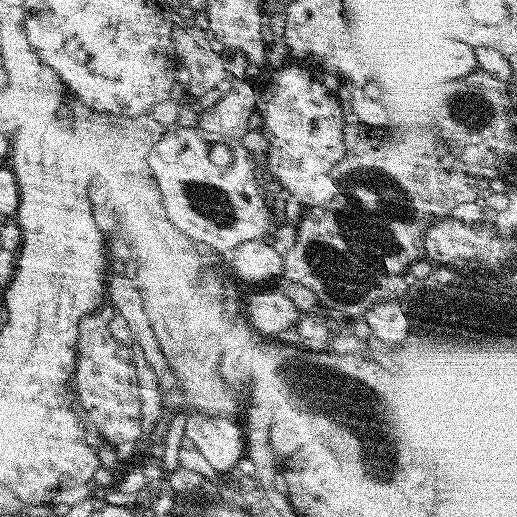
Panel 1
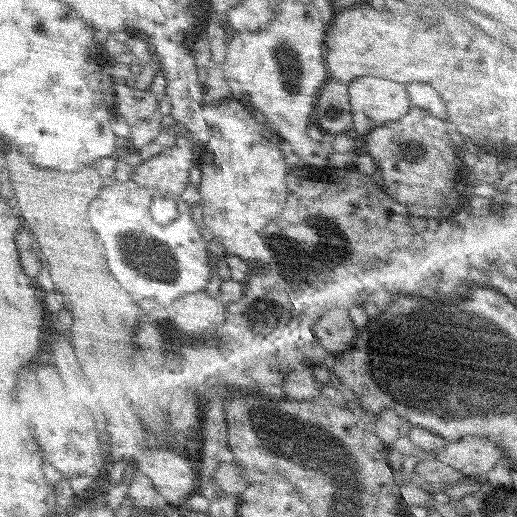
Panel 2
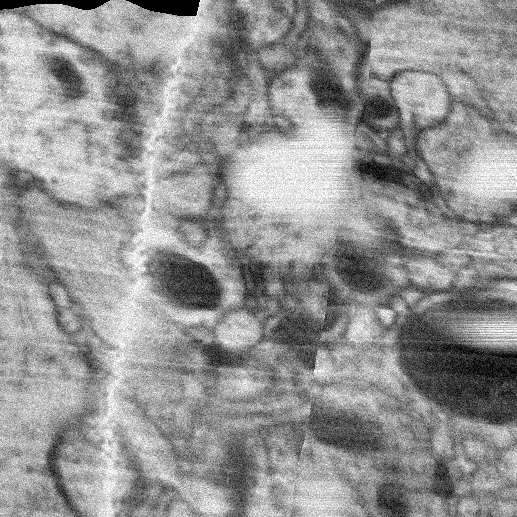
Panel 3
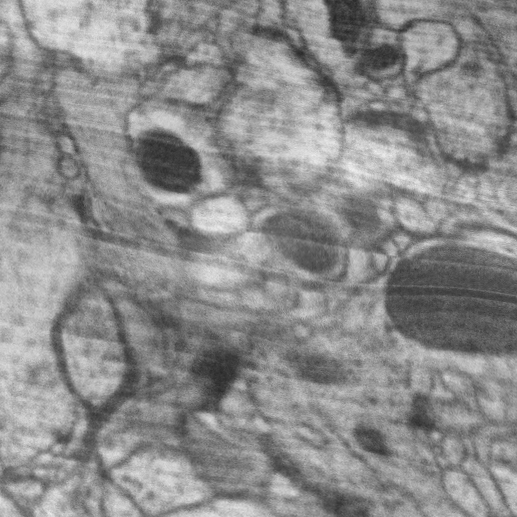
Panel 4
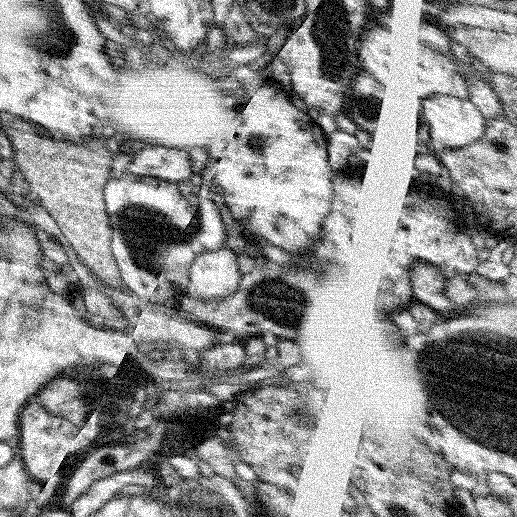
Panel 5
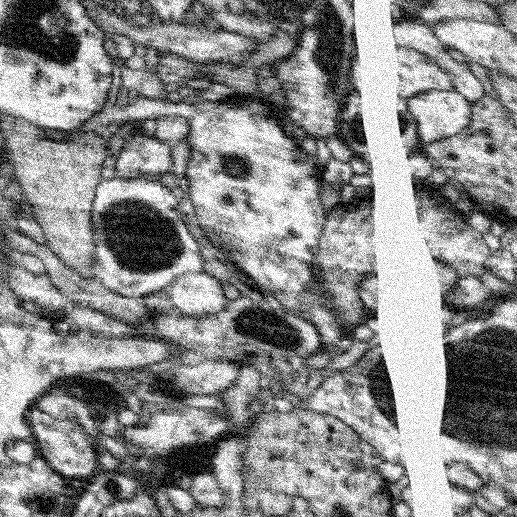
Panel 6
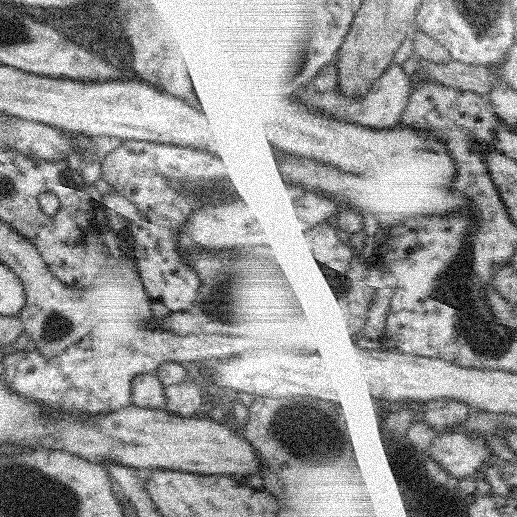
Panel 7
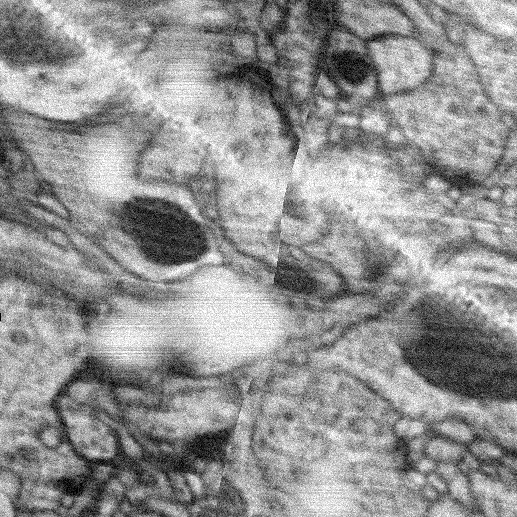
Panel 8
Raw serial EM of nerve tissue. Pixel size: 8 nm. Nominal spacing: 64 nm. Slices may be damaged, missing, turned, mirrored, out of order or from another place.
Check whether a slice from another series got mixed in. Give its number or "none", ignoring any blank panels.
7

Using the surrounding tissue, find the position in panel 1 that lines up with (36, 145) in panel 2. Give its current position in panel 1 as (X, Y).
(94, 89)

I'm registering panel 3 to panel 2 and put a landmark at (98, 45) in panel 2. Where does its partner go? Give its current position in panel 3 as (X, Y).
(122, 86)

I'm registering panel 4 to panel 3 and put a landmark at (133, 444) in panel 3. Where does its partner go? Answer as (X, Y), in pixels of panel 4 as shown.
(129, 334)

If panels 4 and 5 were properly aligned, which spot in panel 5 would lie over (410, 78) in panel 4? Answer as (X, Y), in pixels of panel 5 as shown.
(440, 149)

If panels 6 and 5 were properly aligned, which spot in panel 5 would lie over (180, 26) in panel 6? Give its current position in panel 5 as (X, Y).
(194, 45)

